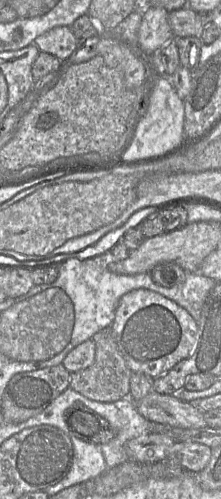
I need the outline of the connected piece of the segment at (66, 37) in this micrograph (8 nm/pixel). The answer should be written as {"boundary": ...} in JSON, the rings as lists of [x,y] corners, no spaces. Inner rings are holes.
{"boundary":[[[57,26],[34,40],[40,52],[56,56],[62,62],[71,61],[77,57],[82,49],[74,33],[68,26]]]}

